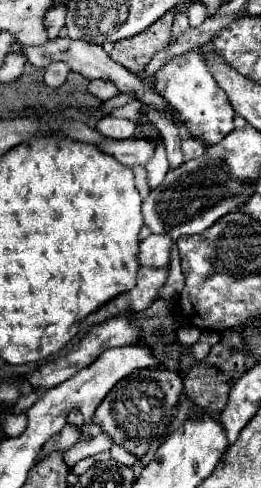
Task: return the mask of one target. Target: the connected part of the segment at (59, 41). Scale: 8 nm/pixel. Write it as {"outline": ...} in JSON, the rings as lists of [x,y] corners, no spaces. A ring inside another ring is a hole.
{"outline":[[[55,38],[53,42],[49,40],[49,42],[43,44],[43,46],[25,46],[23,56],[27,58],[29,64],[33,64],[33,66],[37,66],[37,68],[45,68],[47,64],[51,64],[51,62],[55,62],[55,60],[67,62],[73,72],[79,72],[81,76],[85,76],[85,78],[89,78],[89,80],[93,80],[93,78],[109,80],[109,82],[113,82],[121,92],[135,92],[143,104],[153,104],[155,108],[167,112],[167,106],[165,106],[163,98],[161,98],[155,90],[149,90],[149,88],[141,82],[139,76],[131,74],[129,70],[121,68],[121,64],[113,62],[99,44],[89,44],[89,42],[81,42],[81,40],[71,40],[71,38]]]}

